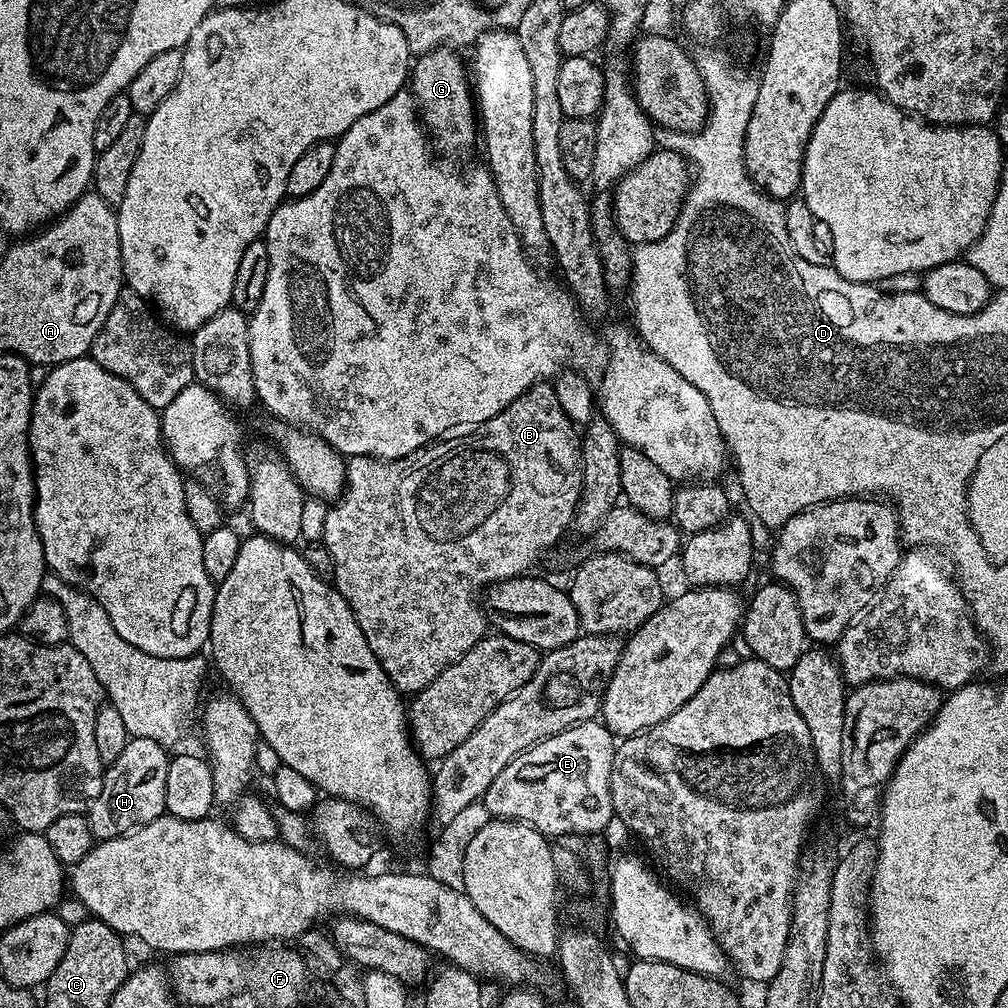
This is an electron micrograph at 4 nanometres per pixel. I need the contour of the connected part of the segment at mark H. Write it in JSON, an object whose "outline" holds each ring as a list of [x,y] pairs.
{"outline":[[[150,738],[129,739],[126,750],[118,754],[116,760],[107,765],[102,782],[102,790],[98,798],[94,798],[87,809],[88,825],[92,828],[92,835],[97,841],[112,840],[115,836],[124,836],[128,832],[135,832],[143,824],[154,822],[166,812],[166,770],[170,759],[169,749],[163,748],[158,742]]]}

